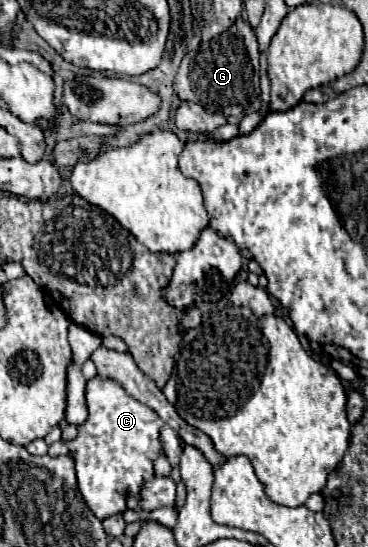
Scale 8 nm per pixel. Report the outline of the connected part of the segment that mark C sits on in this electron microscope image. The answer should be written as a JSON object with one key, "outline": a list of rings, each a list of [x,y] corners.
{"outline":[[[90,379],[86,385],[86,403],[88,419],[78,427],[78,435],[70,441],[60,439],[52,443],[48,455],[74,455],[80,493],[92,513],[98,519],[106,519],[128,509],[126,495],[132,495],[136,501],[142,499],[142,481],[154,477],[154,461],[164,453],[160,443],[164,421],[112,379]]]}

